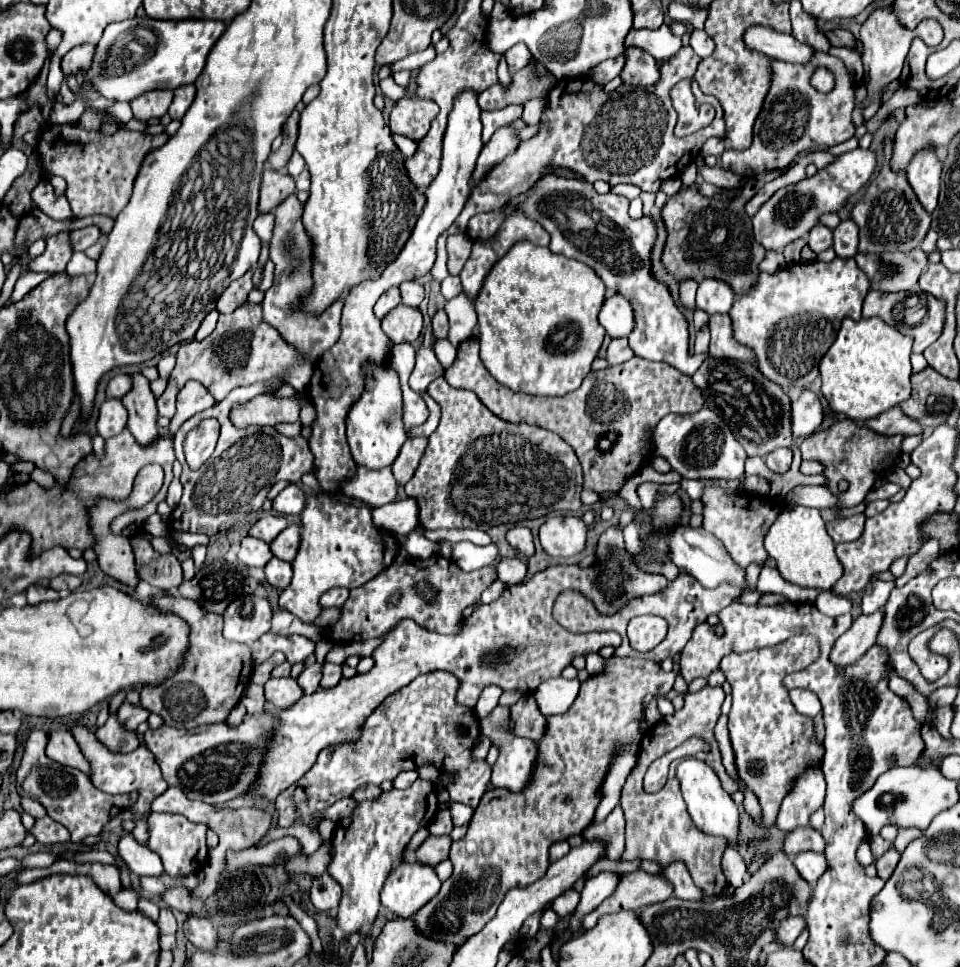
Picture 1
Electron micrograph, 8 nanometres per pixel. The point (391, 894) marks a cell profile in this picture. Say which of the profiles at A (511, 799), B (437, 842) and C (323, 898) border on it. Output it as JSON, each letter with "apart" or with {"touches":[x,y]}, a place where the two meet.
{"A":{"touches":[429,900]},"B":{"touches":[425,863]},"C":"apart"}

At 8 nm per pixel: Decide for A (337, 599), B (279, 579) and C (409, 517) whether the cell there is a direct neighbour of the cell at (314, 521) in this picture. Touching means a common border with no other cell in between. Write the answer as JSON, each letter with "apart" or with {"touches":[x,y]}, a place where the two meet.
{"A":{"touches":[330,589]},"B":{"touches":[292,575]},"C":{"touches":[379,528]}}

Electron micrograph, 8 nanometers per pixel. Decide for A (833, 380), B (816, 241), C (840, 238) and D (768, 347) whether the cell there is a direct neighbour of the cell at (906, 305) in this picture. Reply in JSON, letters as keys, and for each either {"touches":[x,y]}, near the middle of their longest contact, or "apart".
{"A":{"touches":[894,328]},"B":"apart","C":"apart","D":{"touches":[863,302]}}

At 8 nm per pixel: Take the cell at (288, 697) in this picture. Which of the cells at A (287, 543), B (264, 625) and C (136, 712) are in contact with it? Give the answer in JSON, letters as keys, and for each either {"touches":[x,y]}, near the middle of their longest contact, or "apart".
{"A":"apart","B":"apart","C":"apart"}

